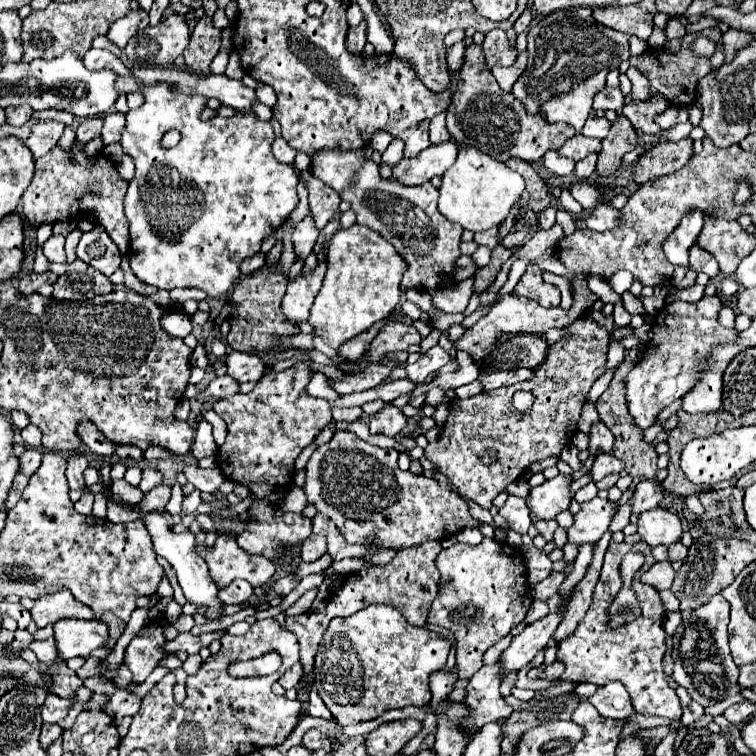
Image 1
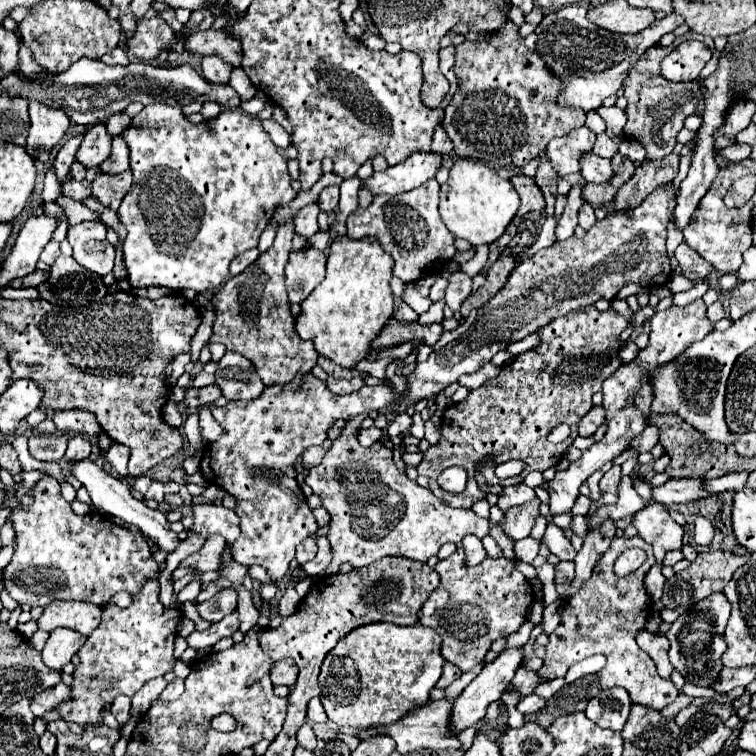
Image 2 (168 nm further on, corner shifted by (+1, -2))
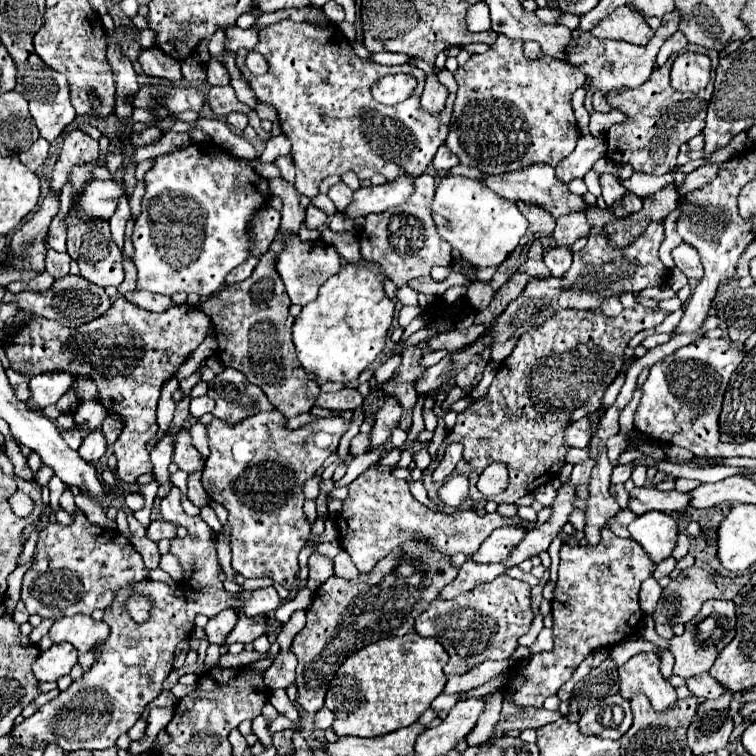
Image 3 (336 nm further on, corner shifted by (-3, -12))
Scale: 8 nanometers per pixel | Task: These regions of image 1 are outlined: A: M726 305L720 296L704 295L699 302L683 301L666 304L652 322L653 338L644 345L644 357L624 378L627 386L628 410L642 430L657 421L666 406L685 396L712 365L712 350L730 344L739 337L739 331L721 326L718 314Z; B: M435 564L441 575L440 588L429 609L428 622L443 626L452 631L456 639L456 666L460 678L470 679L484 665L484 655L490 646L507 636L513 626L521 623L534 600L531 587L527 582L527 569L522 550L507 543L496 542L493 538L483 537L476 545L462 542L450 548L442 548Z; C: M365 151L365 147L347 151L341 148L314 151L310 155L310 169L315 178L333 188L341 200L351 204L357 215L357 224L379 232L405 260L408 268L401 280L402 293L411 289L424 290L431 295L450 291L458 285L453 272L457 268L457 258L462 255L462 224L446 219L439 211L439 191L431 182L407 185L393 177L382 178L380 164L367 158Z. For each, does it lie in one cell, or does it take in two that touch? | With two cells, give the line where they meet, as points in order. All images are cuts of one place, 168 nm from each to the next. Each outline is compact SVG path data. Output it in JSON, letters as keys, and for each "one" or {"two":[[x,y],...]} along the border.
{"A":"one","B":"one","C":"one"}

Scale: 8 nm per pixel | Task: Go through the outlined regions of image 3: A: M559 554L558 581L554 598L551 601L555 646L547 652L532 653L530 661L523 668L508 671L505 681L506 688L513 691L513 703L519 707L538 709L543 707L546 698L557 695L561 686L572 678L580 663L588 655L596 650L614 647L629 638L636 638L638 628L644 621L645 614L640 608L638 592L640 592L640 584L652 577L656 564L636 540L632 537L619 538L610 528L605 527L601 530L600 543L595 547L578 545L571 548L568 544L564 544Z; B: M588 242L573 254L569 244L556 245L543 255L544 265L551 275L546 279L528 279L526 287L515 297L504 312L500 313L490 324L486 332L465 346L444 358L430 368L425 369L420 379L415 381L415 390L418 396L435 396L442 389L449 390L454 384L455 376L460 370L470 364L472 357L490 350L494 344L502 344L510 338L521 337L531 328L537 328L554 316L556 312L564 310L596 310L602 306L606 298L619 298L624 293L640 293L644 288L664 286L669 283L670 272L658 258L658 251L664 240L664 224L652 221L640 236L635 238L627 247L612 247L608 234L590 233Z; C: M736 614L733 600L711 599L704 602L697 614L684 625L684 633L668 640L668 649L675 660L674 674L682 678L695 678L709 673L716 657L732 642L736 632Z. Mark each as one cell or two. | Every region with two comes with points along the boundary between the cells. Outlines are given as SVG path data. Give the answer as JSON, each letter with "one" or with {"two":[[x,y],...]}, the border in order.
{"A":"one","B":{"two":[[573,254],[570,266],[562,275],[551,275]]},"C":"one"}

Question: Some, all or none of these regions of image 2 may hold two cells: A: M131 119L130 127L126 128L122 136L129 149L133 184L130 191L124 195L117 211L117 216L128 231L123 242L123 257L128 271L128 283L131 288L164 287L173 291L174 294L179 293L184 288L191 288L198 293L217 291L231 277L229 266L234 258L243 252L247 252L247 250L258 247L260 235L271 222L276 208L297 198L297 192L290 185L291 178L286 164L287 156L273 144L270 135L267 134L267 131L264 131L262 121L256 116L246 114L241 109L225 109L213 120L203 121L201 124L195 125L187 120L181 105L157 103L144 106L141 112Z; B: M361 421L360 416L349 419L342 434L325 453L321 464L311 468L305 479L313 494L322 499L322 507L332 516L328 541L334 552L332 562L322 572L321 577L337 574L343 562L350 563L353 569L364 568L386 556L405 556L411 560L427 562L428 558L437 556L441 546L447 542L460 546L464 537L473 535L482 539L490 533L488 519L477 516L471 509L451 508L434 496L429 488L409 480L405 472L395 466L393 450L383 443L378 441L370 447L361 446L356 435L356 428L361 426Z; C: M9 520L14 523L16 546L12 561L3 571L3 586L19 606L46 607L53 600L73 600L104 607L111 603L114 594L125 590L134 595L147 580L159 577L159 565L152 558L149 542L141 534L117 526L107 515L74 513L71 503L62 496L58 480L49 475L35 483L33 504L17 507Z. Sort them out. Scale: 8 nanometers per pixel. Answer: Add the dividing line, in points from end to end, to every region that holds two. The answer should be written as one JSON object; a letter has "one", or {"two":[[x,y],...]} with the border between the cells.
{"A":"one","B":"one","C":"one"}

